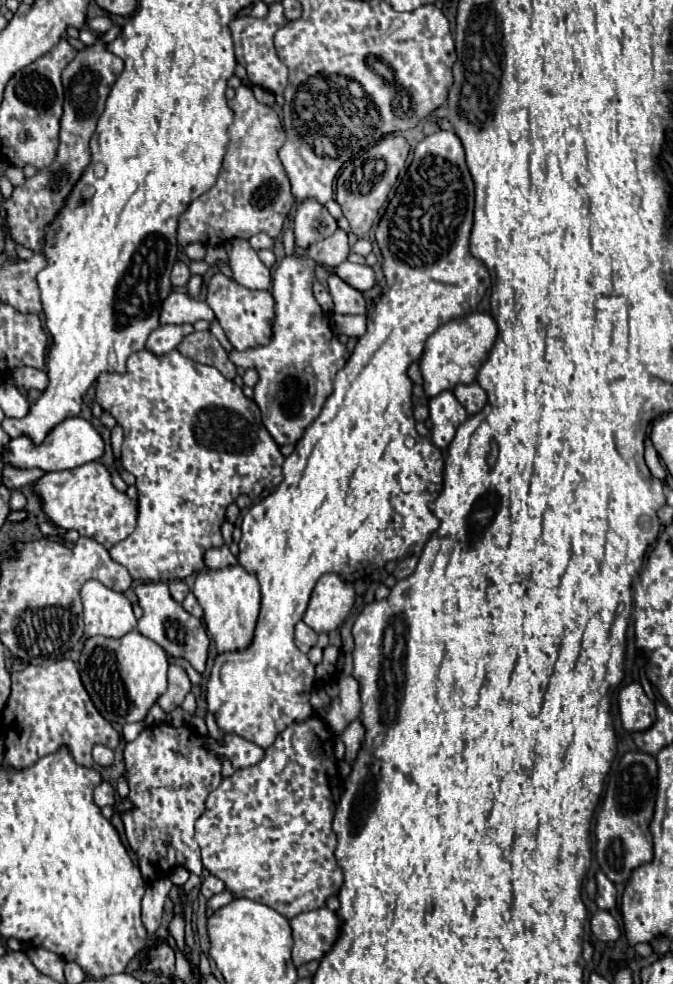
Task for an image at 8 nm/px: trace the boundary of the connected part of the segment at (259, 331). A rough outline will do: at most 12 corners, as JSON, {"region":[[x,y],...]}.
{"region":[[216,273],[206,287],[234,349],[270,343],[274,299]]}

